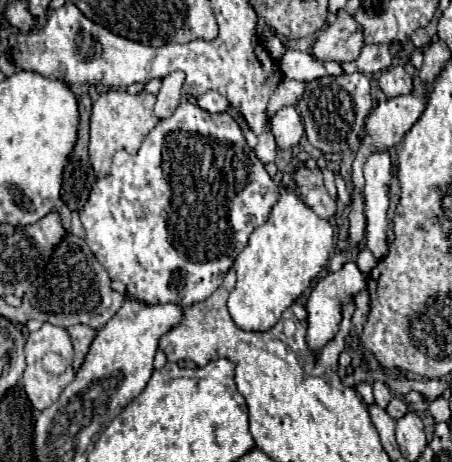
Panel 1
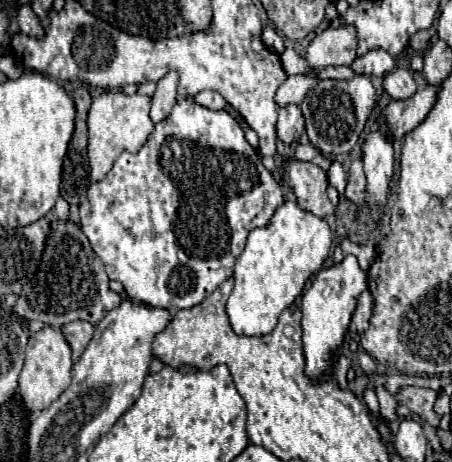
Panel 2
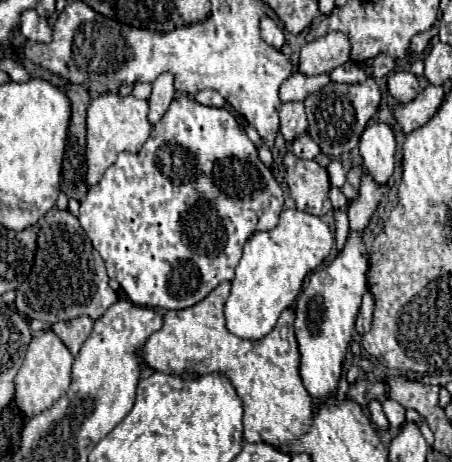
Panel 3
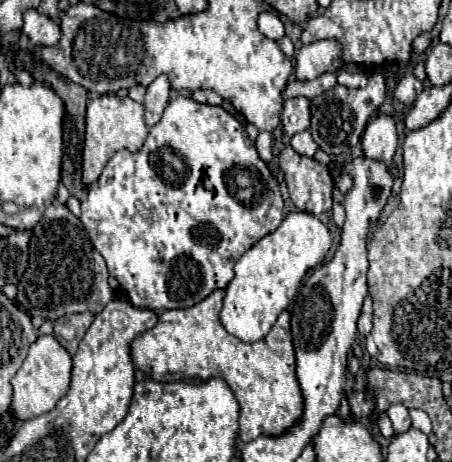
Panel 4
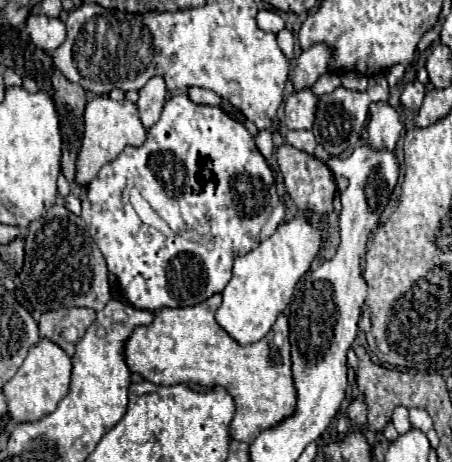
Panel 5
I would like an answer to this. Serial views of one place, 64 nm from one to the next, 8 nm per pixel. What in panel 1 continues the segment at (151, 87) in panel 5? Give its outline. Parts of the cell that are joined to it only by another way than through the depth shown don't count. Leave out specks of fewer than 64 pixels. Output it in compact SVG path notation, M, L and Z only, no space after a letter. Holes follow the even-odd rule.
M172 72L162 80L158 102L154 106L154 114L158 118L168 118L178 108L182 98L182 84L184 84L184 72Z

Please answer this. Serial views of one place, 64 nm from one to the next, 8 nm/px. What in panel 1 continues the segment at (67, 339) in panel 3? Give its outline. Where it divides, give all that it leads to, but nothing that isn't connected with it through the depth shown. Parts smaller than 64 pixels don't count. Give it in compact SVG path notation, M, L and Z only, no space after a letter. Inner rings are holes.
M76 324L76 326L68 328L68 334L72 336L72 342L74 342L74 368L80 368L80 364L84 362L84 356L88 354L88 348L90 348L96 332L88 326Z

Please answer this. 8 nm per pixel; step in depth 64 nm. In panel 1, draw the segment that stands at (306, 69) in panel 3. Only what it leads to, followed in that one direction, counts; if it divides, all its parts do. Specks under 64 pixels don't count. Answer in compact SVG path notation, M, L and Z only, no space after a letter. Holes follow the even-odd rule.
M338 12L338 20L320 32L312 56L318 60L334 60L334 62L354 62L364 48L364 34L360 24L346 14Z

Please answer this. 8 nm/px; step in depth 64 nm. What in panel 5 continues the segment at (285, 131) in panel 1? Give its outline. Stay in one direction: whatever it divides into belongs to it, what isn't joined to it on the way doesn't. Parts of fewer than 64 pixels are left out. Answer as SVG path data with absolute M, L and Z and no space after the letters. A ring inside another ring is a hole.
M304 88L298 92L292 92L286 98L284 104L284 124L288 130L310 130L314 122L314 110L316 110L316 96Z

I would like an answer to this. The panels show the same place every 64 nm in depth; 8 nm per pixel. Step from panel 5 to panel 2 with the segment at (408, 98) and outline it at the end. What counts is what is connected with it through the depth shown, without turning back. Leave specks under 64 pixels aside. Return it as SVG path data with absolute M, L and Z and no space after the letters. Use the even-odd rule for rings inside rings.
M396 68L384 76L384 90L394 100L402 100L402 98L410 98L416 92L416 84L408 70Z

